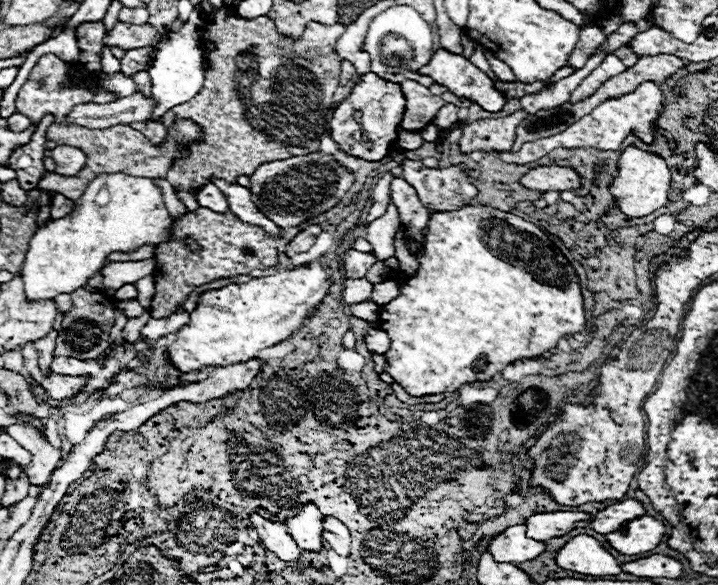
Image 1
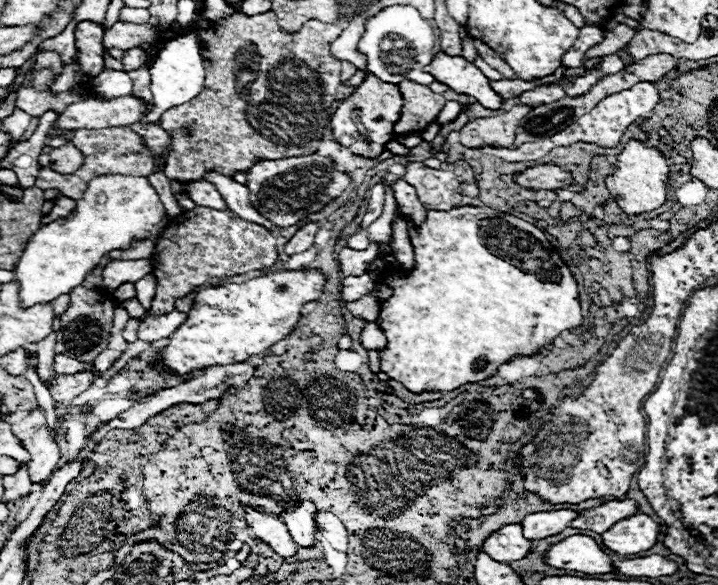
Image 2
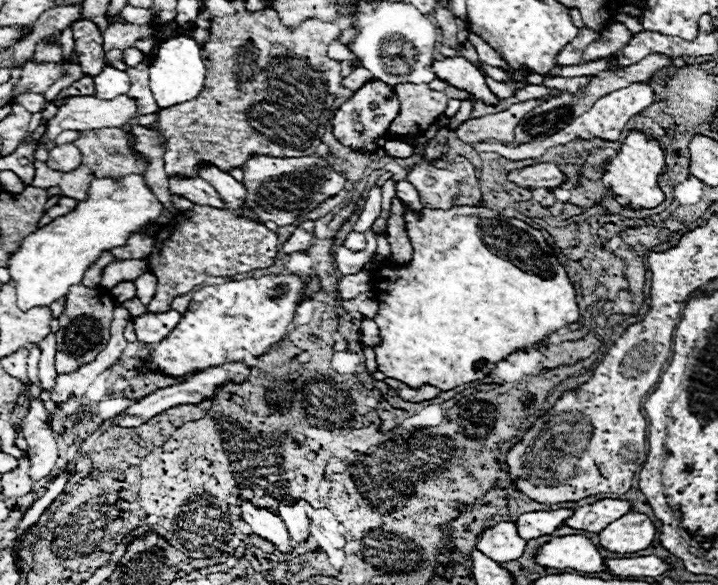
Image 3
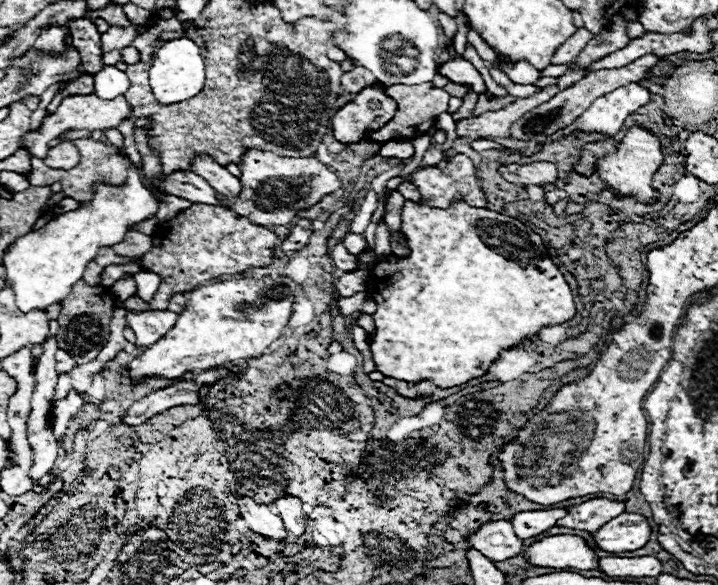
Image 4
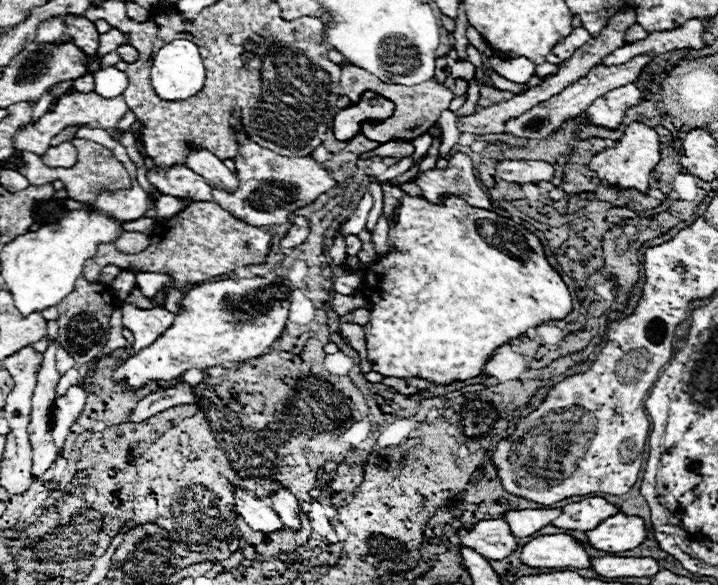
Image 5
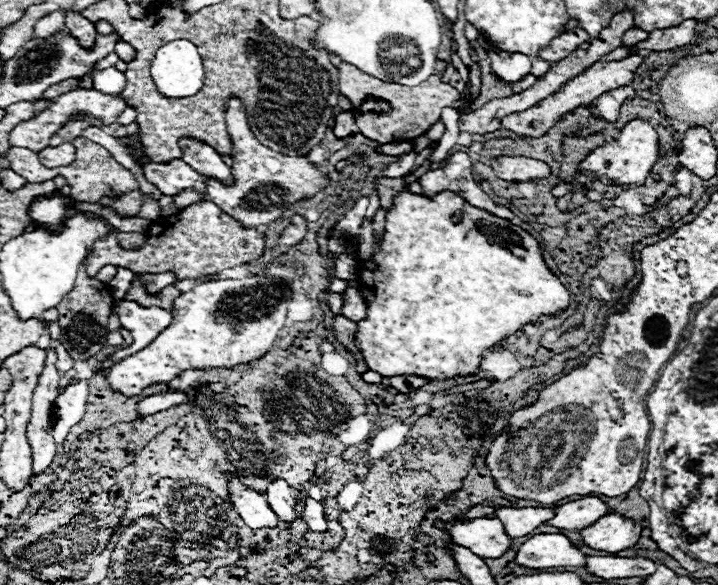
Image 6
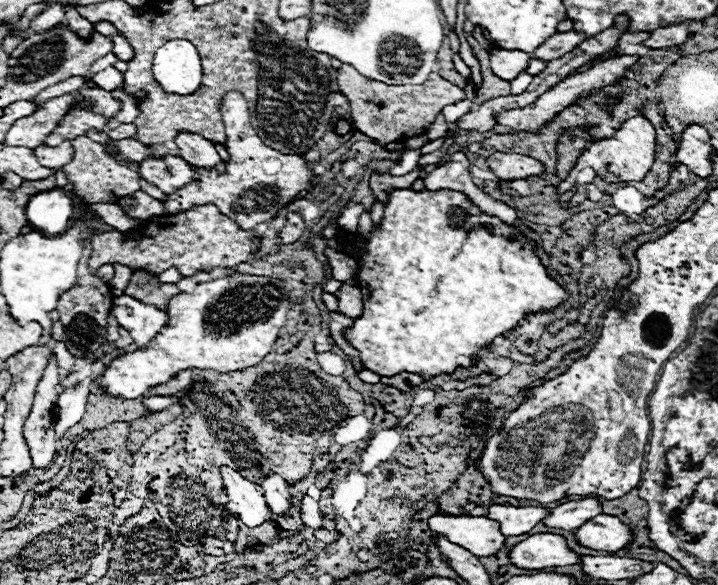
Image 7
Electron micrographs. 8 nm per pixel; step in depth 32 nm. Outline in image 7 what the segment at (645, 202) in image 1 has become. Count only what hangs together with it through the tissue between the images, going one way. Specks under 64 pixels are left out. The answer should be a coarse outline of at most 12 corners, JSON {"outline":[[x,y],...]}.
{"outline":[[634,116],[592,144],[574,176],[640,182],[656,158],[654,126]]}

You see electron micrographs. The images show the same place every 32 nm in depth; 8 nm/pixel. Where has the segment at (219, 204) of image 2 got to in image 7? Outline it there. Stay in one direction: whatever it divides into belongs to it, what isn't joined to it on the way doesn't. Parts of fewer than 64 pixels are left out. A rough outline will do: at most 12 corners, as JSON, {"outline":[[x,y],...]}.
{"outline":[[178,156],[146,158],[140,176],[166,196],[198,180]]}

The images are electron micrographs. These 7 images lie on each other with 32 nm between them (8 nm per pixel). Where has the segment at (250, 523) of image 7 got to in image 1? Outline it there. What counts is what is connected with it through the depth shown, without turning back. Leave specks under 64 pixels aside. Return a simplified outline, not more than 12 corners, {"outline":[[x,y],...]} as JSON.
{"outline":[[258,514],[250,520],[264,546],[284,562],[300,564],[286,524],[274,524]]}

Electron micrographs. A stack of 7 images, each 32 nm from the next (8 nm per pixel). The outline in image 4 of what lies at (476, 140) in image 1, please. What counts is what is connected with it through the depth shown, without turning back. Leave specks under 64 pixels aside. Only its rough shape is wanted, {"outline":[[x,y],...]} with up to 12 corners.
{"outline":[[560,76],[558,86],[516,100],[498,112],[460,120],[460,138],[508,138],[510,126],[556,92],[582,78]]}

